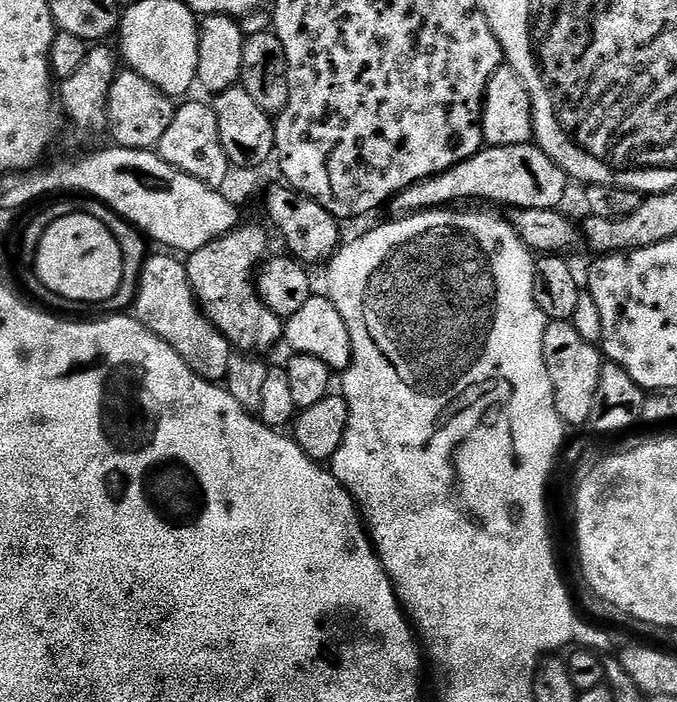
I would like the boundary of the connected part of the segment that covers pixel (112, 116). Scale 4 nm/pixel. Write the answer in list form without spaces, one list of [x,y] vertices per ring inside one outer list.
[[[120,70],[117,71],[108,94],[106,128],[112,131],[112,136],[116,139],[113,141],[121,148],[152,150],[159,145],[162,134],[166,134],[176,110],[173,97],[158,90],[158,86],[146,82],[146,78],[136,72]]]

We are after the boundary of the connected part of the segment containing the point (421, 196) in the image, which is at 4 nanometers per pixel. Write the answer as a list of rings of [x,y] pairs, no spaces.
[[[535,143],[519,144],[518,146],[486,146],[480,152],[468,159],[464,159],[458,166],[451,167],[440,175],[431,176],[428,179],[412,183],[410,187],[404,188],[396,193],[390,201],[390,208],[396,212],[395,215],[404,216],[417,211],[434,210],[452,206],[460,200],[490,200],[498,204],[506,204],[505,207],[518,209],[557,209],[563,200],[568,183],[568,177],[560,167],[557,166],[549,156]]]

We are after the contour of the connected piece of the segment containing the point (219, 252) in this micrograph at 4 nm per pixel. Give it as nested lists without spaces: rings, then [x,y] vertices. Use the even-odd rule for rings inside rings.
[[[241,223],[232,232],[186,256],[188,281],[200,309],[240,354],[265,354],[284,338],[285,321],[262,302],[260,291],[256,289],[258,269],[268,248],[269,229],[265,228],[260,224]]]

